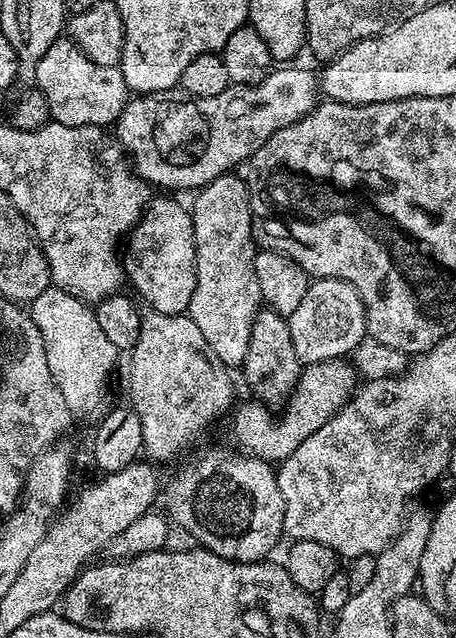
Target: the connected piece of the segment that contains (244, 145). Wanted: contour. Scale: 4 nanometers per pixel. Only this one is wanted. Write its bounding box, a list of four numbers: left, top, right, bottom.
[113,66,321,190]

